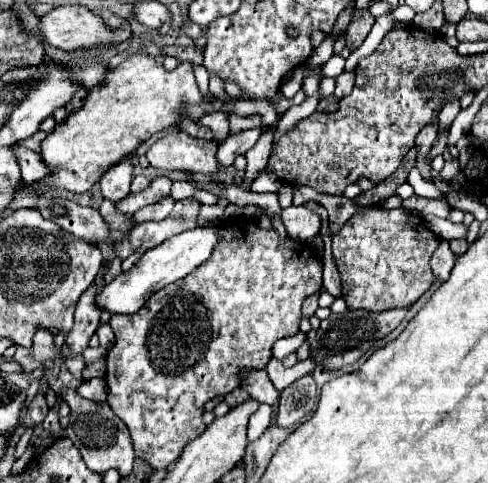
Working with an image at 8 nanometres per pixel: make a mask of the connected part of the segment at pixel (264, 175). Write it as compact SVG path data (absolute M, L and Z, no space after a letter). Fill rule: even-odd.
M261 172L251 184L251 192L277 192L279 188L281 188L281 180L269 172Z

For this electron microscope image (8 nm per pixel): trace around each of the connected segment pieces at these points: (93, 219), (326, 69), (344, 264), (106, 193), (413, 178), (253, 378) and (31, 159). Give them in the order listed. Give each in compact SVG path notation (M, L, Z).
M61 202L63 212L73 212L71 226L65 230L73 236L79 236L87 240L87 244L99 244L101 240L109 240L109 224L103 220L103 216L93 208L83 208L73 202Z
M331 56L329 62L321 68L321 74L323 76L339 76L343 72L343 66L345 66L345 60L341 56Z
M381 206L365 210L361 216L351 218L335 236L333 236L333 256L343 280L343 300L347 308L363 308L369 312L381 312L391 308L409 308L417 302L429 286L435 282L429 260L439 246L439 238L425 226L425 220L417 214L411 214L403 208L383 210Z
M127 158L121 164L115 164L115 168L111 168L111 172L103 174L103 180L99 182L103 198L107 198L111 202L119 202L121 198L127 196L127 192L131 192L129 190L131 180L133 180L133 166Z
M417 168L411 170L411 174L409 174L409 184L415 188L415 194L419 194L419 196L433 198L433 200L447 200L441 190L437 190L431 182L427 182L427 180L421 178L421 174L419 174Z
M245 372L243 374L243 386L257 402L265 402L269 406L275 406L279 402L279 392L271 384L267 372Z
M17 144L17 156L19 156L19 166L21 166L21 172L23 172L23 180L27 184L35 184L35 182L41 182L43 178L47 178L51 174L51 170L43 164L43 160L39 158L37 152L29 150L29 148L23 148Z

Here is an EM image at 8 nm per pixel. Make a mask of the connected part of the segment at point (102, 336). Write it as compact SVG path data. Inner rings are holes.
M101 324L97 328L97 334L99 334L99 342L101 342L103 348L111 348L115 344L115 334L113 334L113 330L111 330L109 324Z

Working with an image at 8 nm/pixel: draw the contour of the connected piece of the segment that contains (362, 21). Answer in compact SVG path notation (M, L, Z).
M357 10L353 14L353 20L351 20L349 28L347 28L347 36L345 36L347 48L353 46L357 50L363 44L363 40L367 38L367 34L371 32L373 22L375 22L375 18L373 18L373 14L369 10Z

